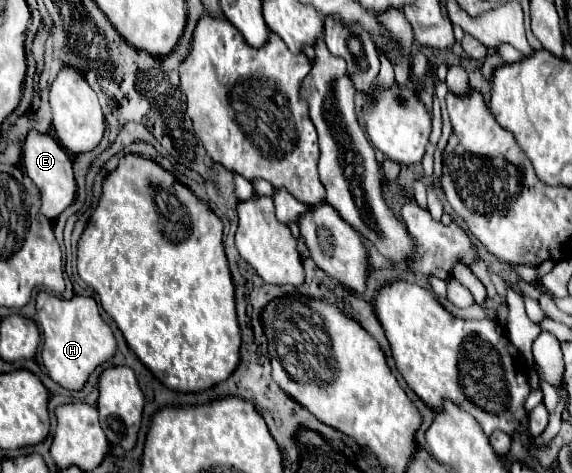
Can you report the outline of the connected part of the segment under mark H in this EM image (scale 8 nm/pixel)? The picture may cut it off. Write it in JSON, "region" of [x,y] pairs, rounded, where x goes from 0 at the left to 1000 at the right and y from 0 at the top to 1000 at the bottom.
{"region":[[[79,615],[65,624],[65,679],[75,700],[75,767],[86,797],[121,822],[142,827],[156,801],[156,793],[191,763],[201,742],[205,725],[191,687],[177,674],[173,649],[163,628],[128,624],[124,632],[103,632]]]}

